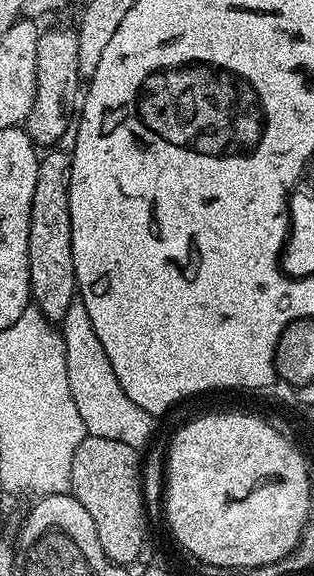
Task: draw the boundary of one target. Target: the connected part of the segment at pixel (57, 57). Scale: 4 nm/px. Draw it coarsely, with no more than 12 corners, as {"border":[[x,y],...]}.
{"border":[[76,28],[37,38],[34,145],[70,132],[79,97]]}

